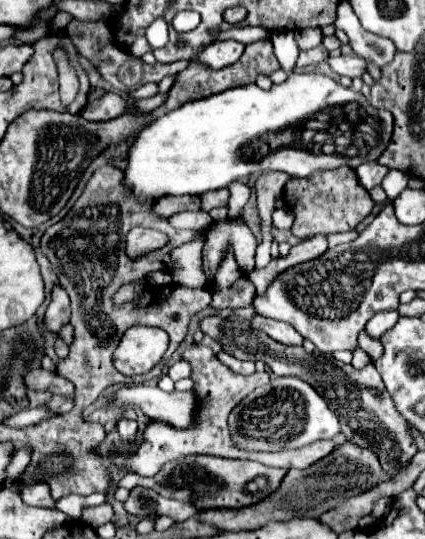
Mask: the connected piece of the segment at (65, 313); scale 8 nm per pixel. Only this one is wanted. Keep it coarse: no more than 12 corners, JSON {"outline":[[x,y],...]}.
{"outline":[[63,288],[53,290],[45,312],[45,326],[57,332],[69,322],[69,296]]}

